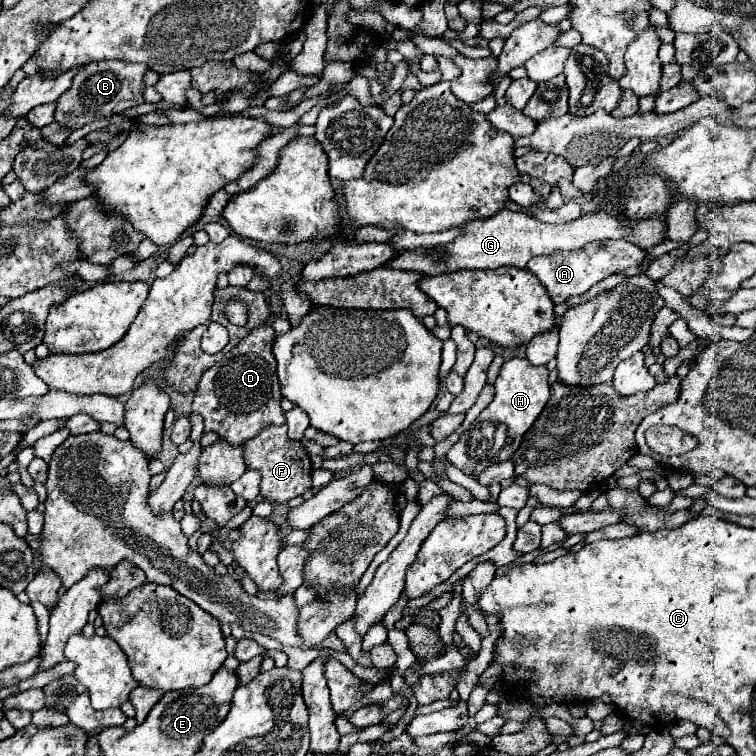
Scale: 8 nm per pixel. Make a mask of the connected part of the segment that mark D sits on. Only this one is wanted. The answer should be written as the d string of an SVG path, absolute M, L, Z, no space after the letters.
M257 327L219 363L203 373L195 391L193 411L203 415L205 431L215 431L225 441L241 445L253 439L263 427L285 423L285 413L279 405L283 395L275 373L273 339L273 327Z

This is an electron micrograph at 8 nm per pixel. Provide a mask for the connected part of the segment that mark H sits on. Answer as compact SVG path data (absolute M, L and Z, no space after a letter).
M511 359L501 367L501 373L495 381L495 391L495 399L489 403L489 407L471 423L467 431L461 433L459 441L447 453L447 461L471 477L477 477L493 463L513 457L523 435L549 401L549 369L547 365L535 367L527 359Z

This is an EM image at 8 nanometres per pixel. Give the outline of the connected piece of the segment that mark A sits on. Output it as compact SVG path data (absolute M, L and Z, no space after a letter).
M609 241L603 247L589 245L577 253L575 251L557 251L551 255L533 257L527 263L527 269L531 269L537 275L537 279L541 281L541 285L545 287L545 291L549 293L553 303L563 303L567 297L583 295L585 291L591 289L591 285L595 285L597 281L601 281L613 273L619 273L627 267L639 267L643 257L645 257L645 251L635 247L629 241Z

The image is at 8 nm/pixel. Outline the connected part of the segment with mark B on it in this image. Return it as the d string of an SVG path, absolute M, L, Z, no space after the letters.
M97 61L89 63L85 69L81 69L75 79L71 89L61 95L57 101L57 111L55 111L55 121L59 127L67 131L81 129L99 117L109 117L109 115L121 115L125 109L137 107L143 101L143 77L147 73L147 67L143 63L129 63L129 61Z

